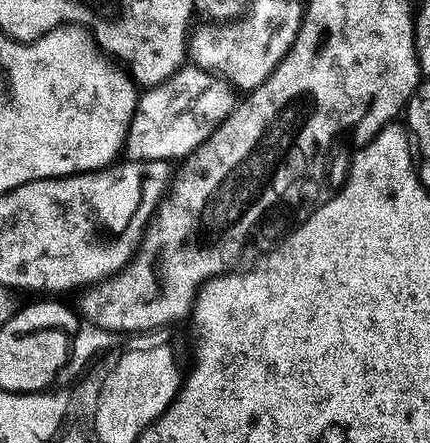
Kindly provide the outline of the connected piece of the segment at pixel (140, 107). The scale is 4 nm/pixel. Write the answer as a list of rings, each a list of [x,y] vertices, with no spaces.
[[[196,64],[181,66],[167,81],[145,89],[139,95],[124,137],[123,157],[129,162],[172,162],[187,158],[215,132],[232,111],[232,93],[233,87],[224,78]]]

